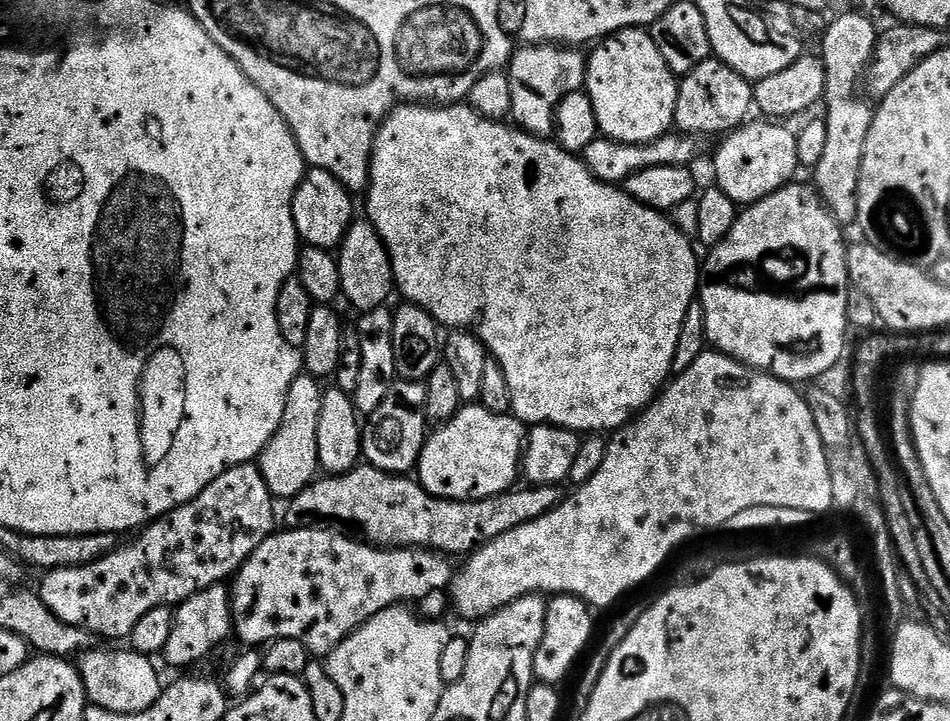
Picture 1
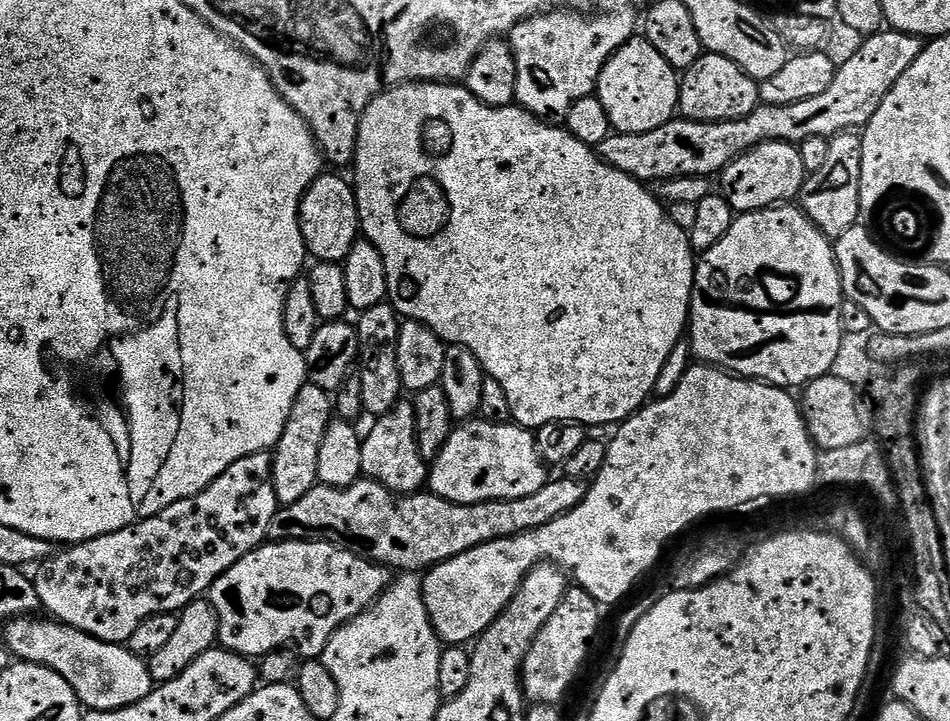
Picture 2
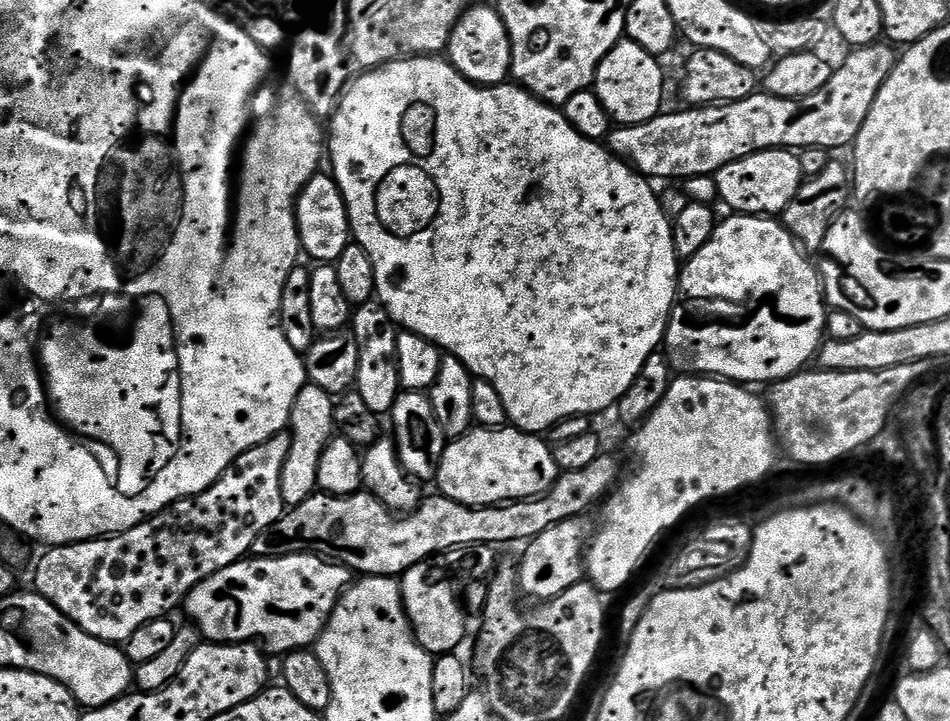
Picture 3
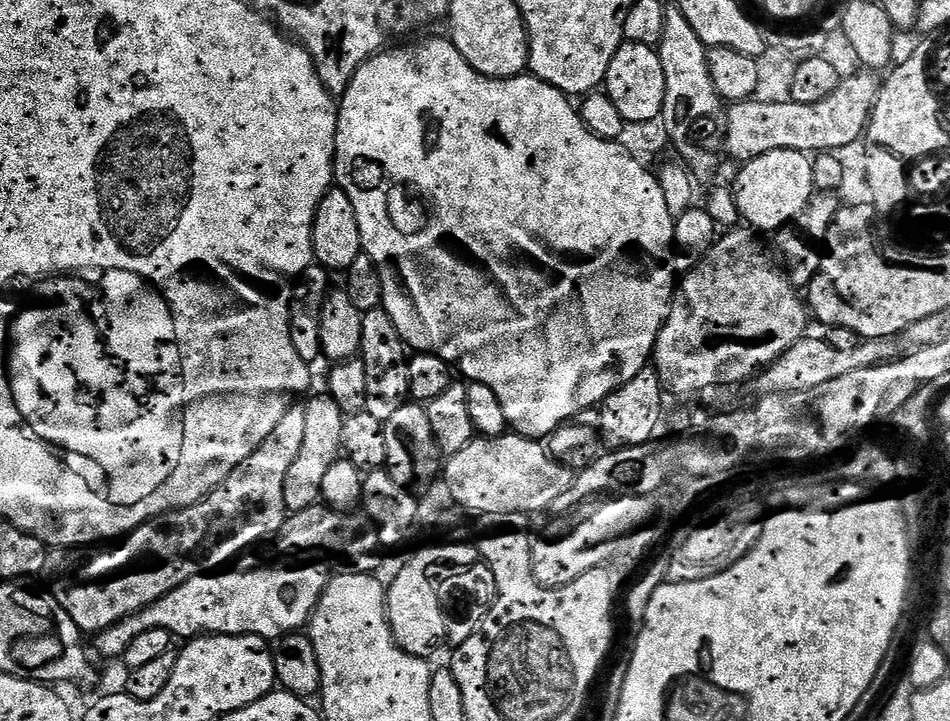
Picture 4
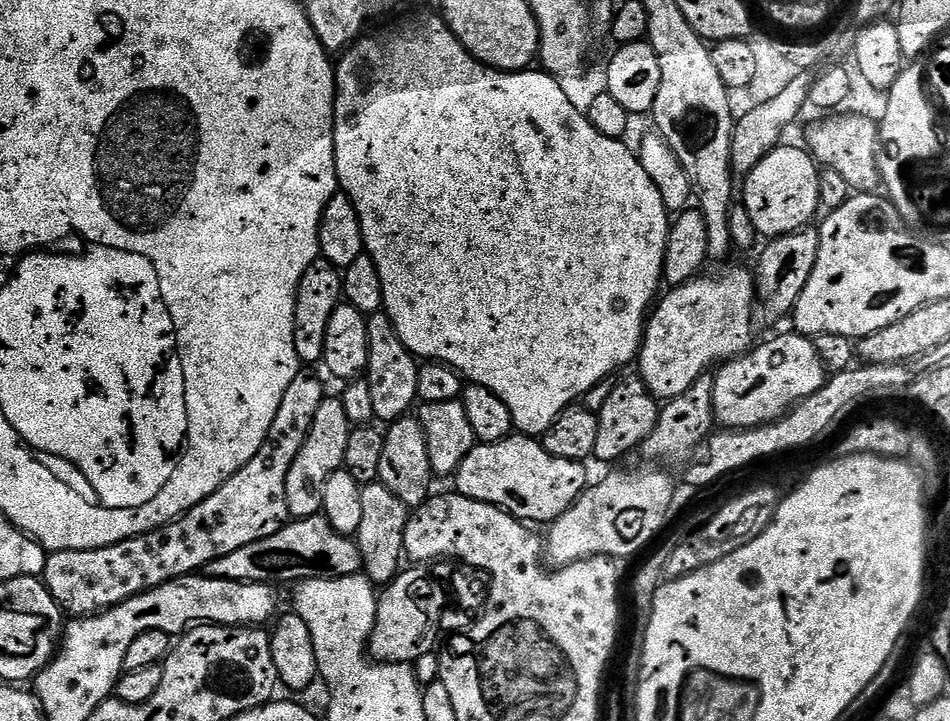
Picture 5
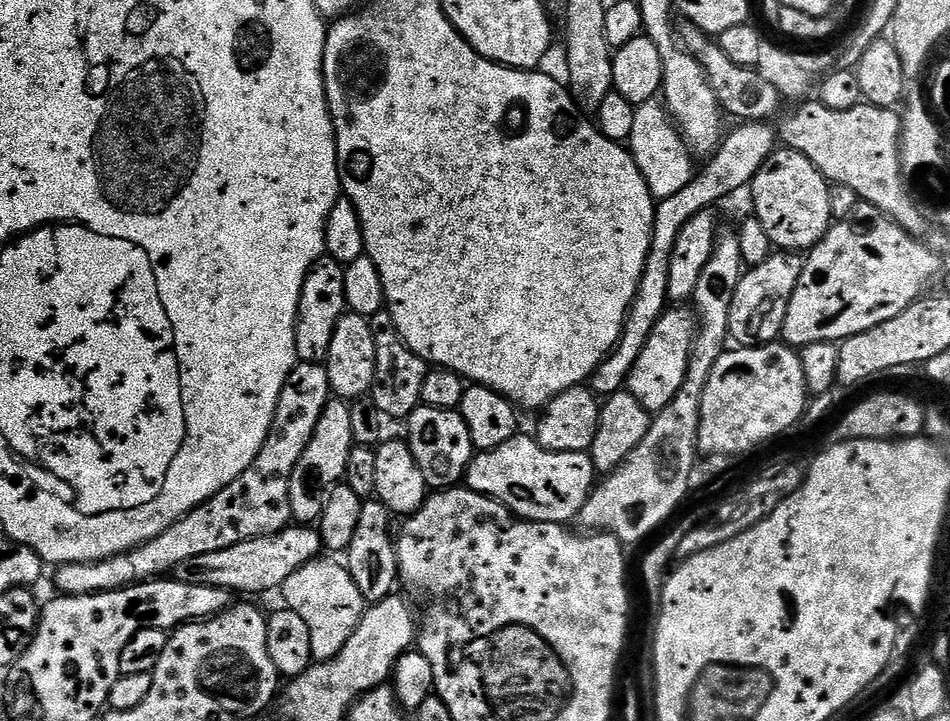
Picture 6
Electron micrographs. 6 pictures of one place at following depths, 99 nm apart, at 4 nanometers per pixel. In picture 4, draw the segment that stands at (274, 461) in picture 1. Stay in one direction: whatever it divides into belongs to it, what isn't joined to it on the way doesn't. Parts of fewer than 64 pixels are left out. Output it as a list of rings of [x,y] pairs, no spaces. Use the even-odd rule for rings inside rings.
[[[327,394],[316,396],[304,404],[306,410],[306,430],[302,433],[302,450],[298,458],[290,462],[290,470],[286,474],[286,506],[289,513],[301,512],[310,506],[321,503],[322,482],[330,466],[342,456],[342,430],[346,414]]]

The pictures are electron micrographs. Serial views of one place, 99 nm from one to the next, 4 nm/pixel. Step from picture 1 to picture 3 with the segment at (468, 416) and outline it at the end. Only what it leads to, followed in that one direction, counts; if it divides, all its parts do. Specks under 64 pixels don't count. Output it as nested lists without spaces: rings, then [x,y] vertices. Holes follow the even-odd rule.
[[[476,426],[445,447],[434,484],[440,487],[437,488],[439,495],[454,502],[471,508],[487,508],[542,496],[551,490],[560,473],[556,465],[556,453],[547,439],[511,426]]]

